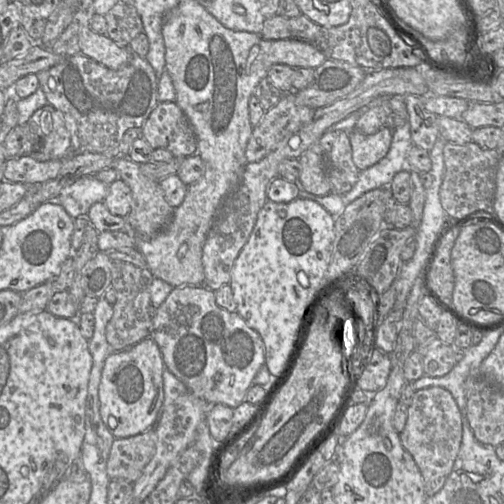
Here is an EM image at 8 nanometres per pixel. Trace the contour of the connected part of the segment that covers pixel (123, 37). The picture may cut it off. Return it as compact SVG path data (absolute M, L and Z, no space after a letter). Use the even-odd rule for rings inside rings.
M119 2L104 17L107 22L106 35L120 46L129 47L137 35L144 33L141 17L131 5Z

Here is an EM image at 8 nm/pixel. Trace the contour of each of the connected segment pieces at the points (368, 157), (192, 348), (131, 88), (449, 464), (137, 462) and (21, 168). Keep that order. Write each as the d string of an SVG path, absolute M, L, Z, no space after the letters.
M387 126L374 134L363 134L355 129L349 132L352 158L356 167L362 171L379 162L388 153L393 131Z
M205 286L175 287L162 305L154 310L150 336L158 345L165 368L170 370L187 389L208 404L224 404L232 409L245 401L248 389L258 370L265 364L264 343L255 330L235 312L228 312L216 303L215 291Z
M80 52L36 75L48 104L63 114L71 137L71 153L92 152L112 158L121 156L119 145L124 133L130 128L140 129L159 103L155 71L145 57L136 53L130 53L126 66L112 70Z
M442 387L414 392L407 420L399 433L402 446L413 457L424 481L427 497L436 494L451 473L462 439L461 412L451 393Z
M155 427L134 436L115 438L106 465L108 477L136 481L151 460L156 442Z
M23 155L8 158L3 173L4 180L31 185L55 179L63 165L64 159L41 162Z

